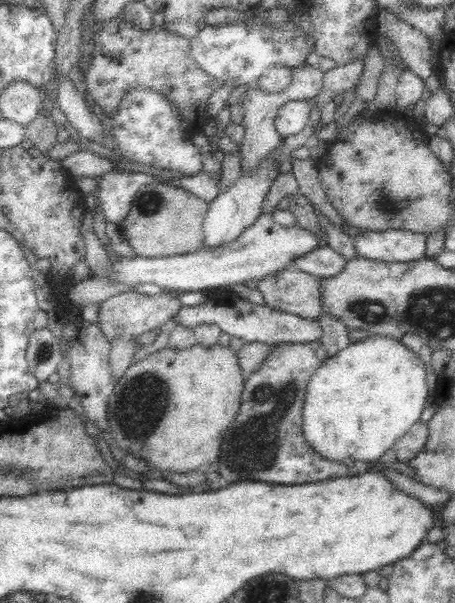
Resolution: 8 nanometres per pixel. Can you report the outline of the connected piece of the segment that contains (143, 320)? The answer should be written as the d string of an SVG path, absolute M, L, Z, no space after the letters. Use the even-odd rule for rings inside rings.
M145 290L143 294L136 291L122 292L105 299L98 307L98 316L95 324L102 330L103 337L109 342L130 341L144 333L153 332L168 320L172 320L178 309L180 301L177 292L162 292L158 290Z

